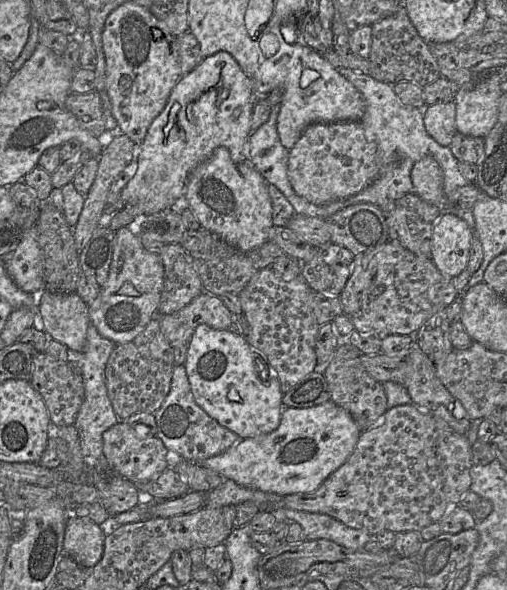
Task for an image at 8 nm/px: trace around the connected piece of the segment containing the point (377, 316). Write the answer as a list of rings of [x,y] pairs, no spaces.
[[[388,240],[370,252],[355,256],[339,299],[343,313],[358,332],[383,339],[392,334],[414,337],[426,319],[457,297],[452,278],[444,275],[431,258],[416,255],[397,241]]]

